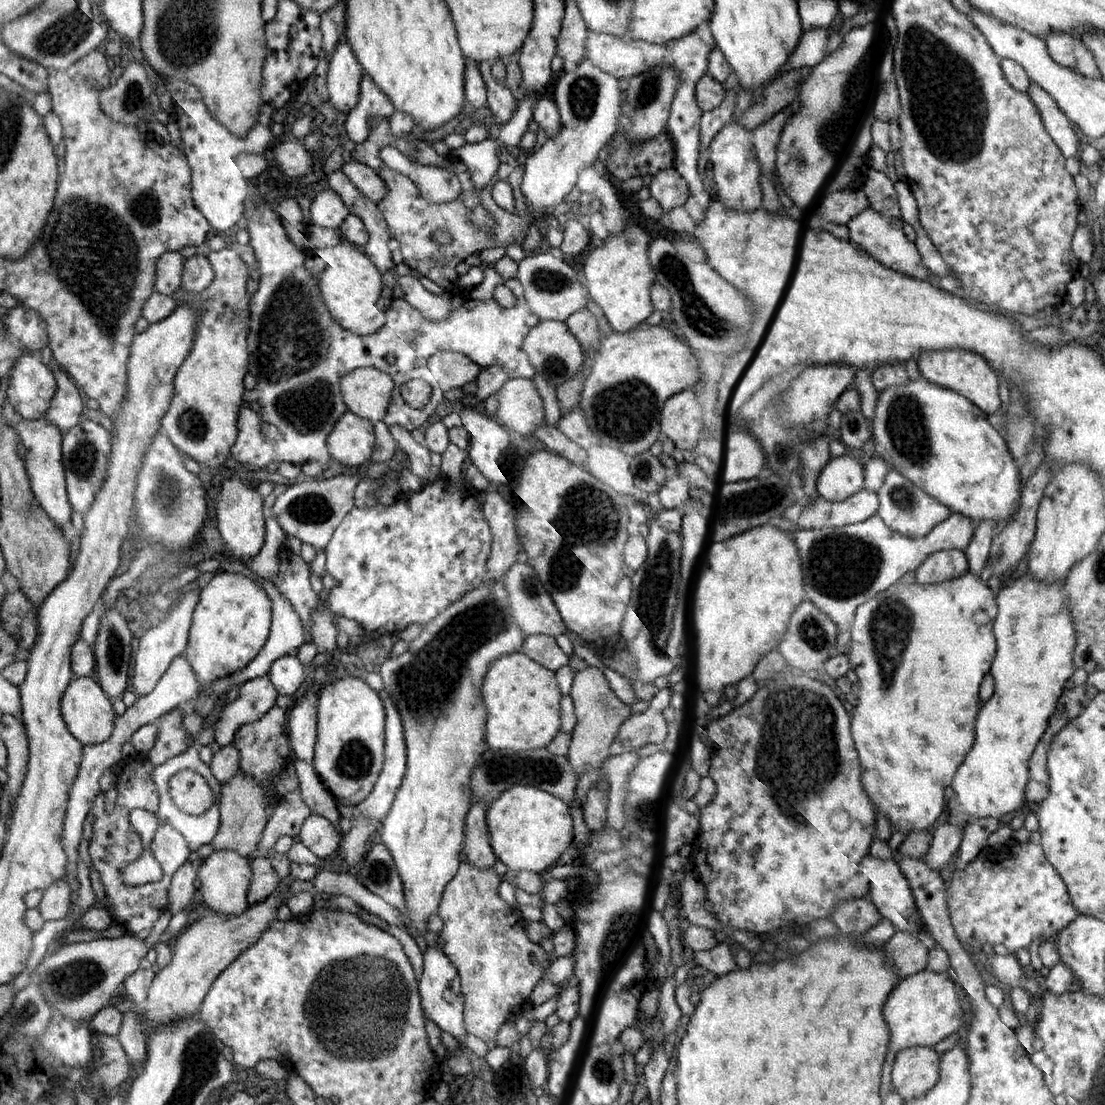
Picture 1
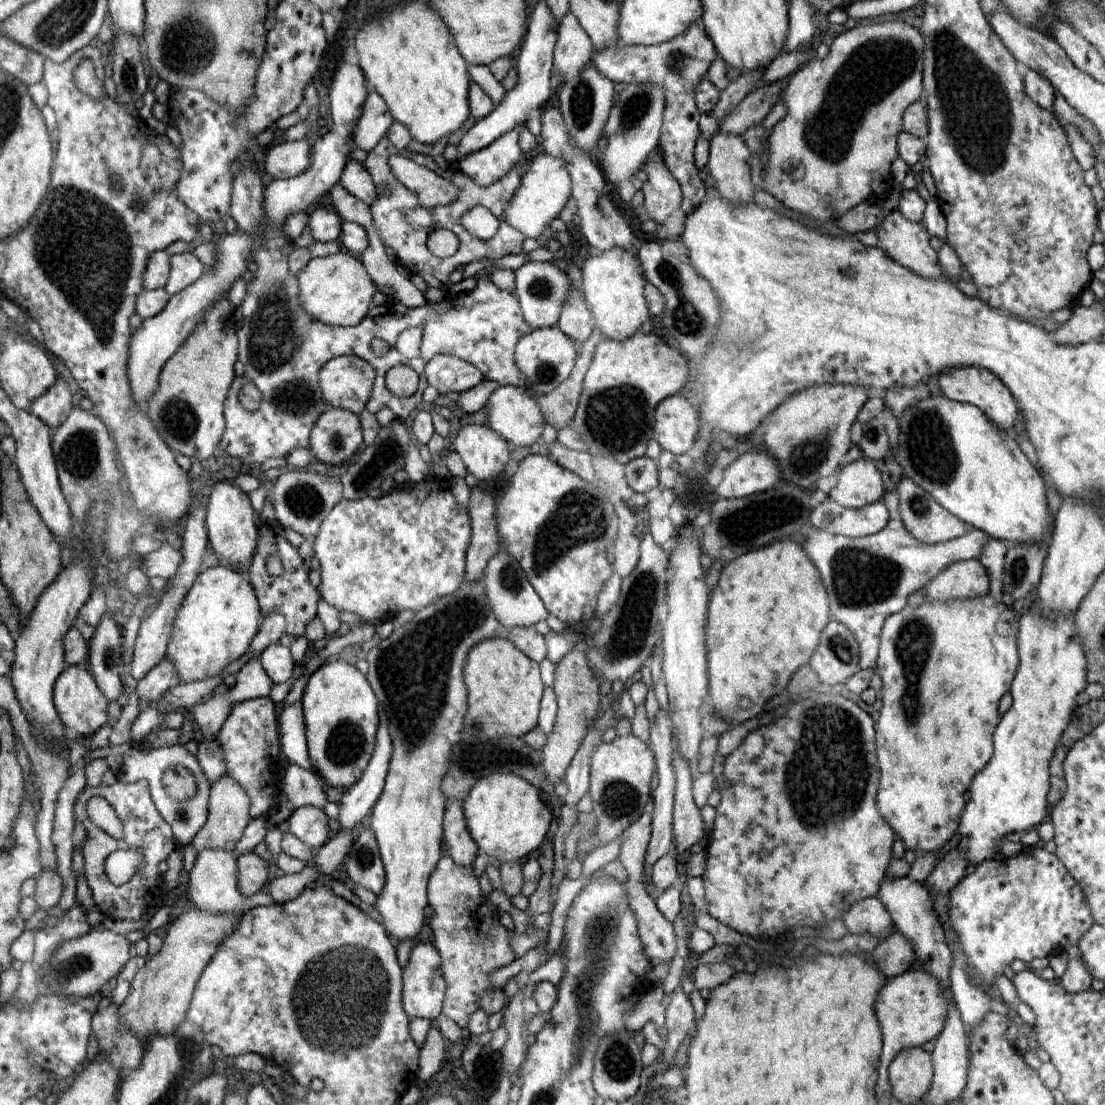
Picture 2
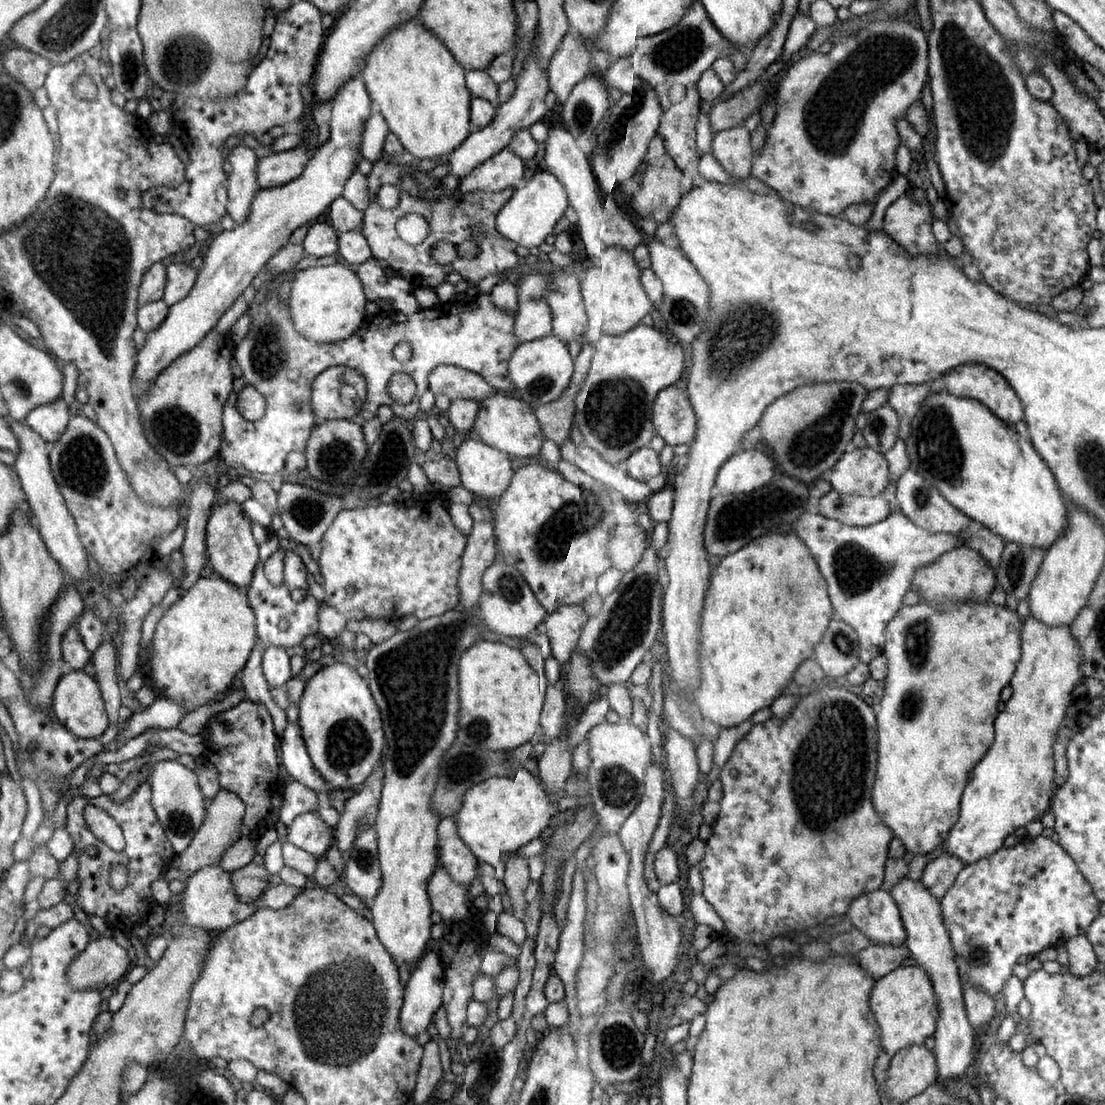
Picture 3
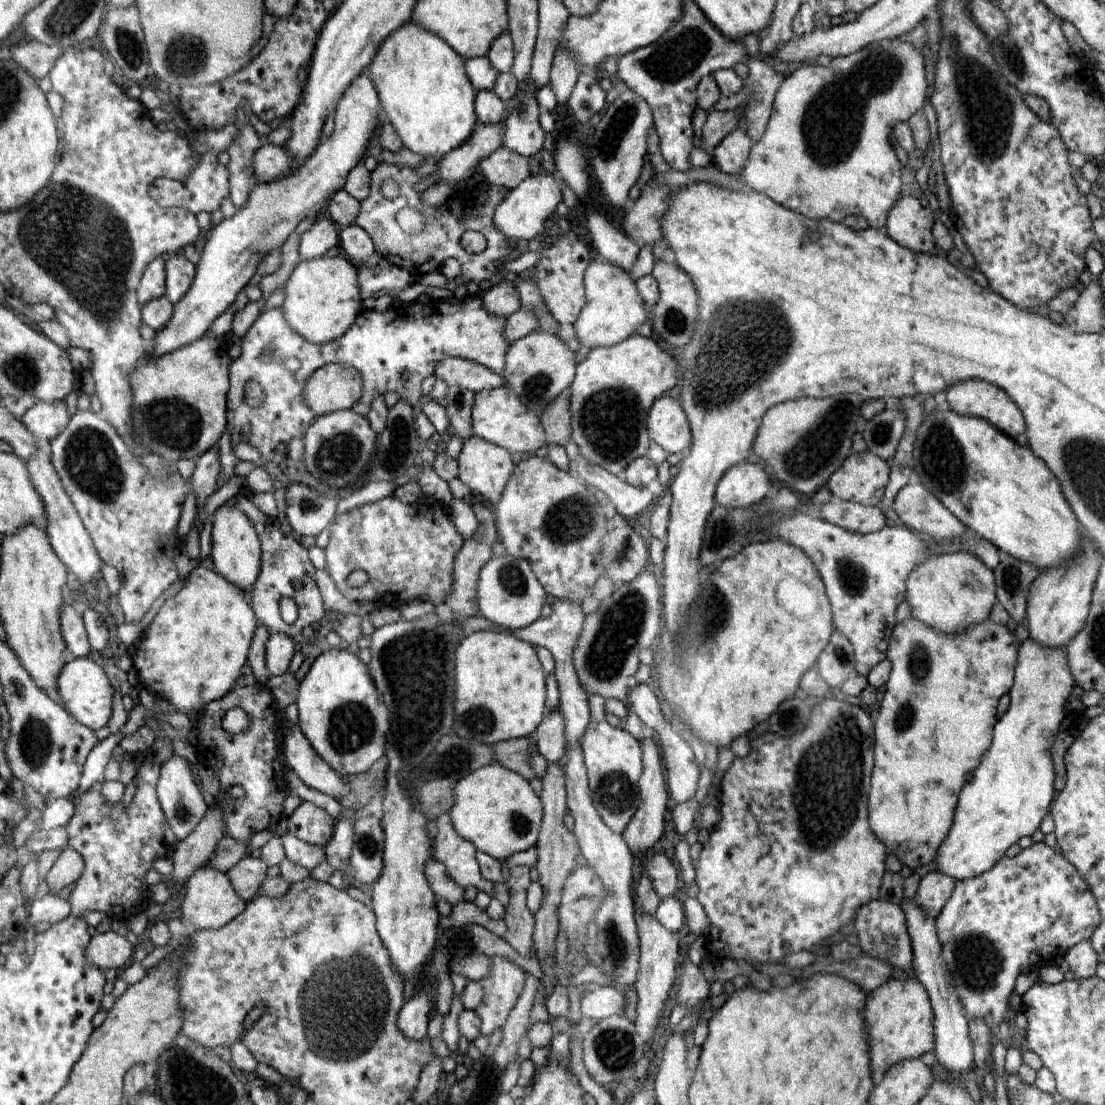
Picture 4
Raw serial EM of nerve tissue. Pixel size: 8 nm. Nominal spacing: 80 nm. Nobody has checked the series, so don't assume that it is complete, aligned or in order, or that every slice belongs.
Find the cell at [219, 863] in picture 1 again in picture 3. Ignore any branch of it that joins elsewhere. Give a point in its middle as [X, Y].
[211, 903]

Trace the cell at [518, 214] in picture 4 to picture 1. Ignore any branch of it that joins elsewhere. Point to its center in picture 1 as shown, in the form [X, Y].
[590, 102]

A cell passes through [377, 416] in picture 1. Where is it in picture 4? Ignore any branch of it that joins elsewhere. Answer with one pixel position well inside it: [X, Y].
[336, 388]

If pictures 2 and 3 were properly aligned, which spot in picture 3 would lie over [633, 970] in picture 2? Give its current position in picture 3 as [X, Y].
[634, 961]

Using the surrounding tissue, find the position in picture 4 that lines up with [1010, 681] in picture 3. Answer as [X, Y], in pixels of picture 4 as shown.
[1009, 690]

